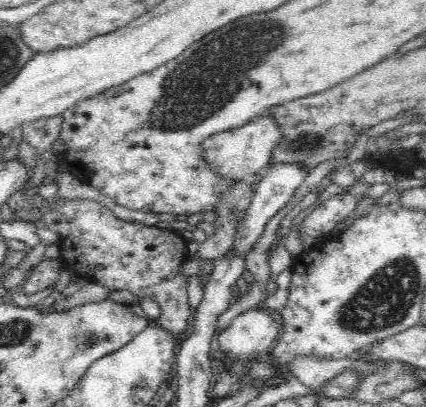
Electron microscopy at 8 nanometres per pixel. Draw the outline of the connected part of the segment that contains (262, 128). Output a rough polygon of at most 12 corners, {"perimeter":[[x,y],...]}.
{"perimeter":[[265,113],[209,136],[201,158],[236,182],[266,171],[281,127]]}

